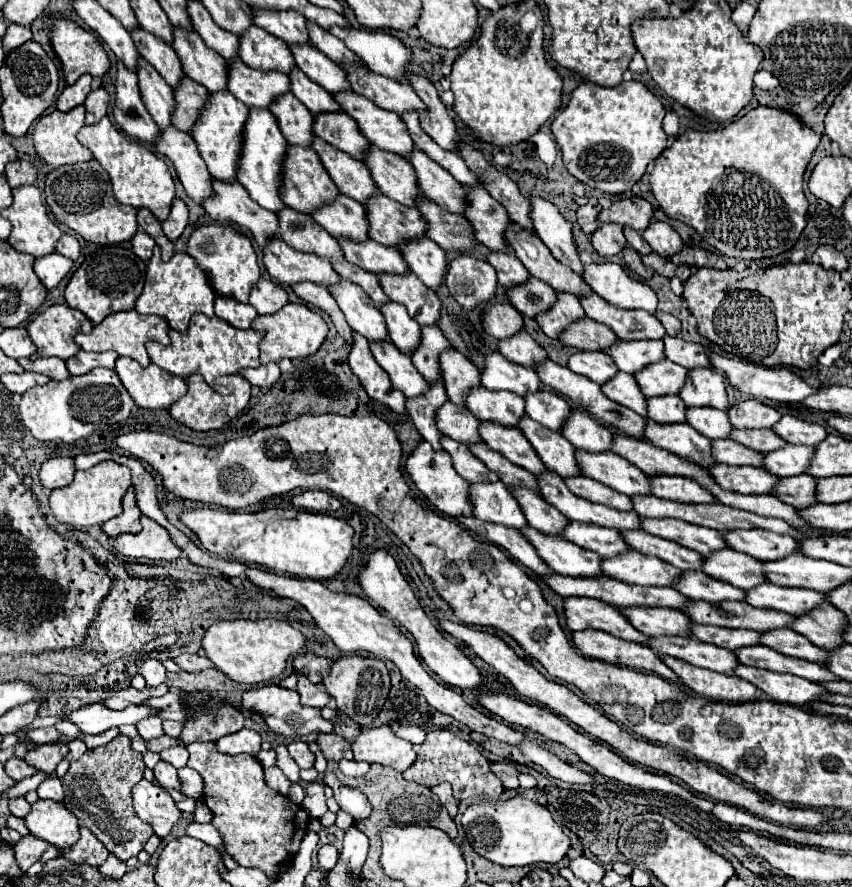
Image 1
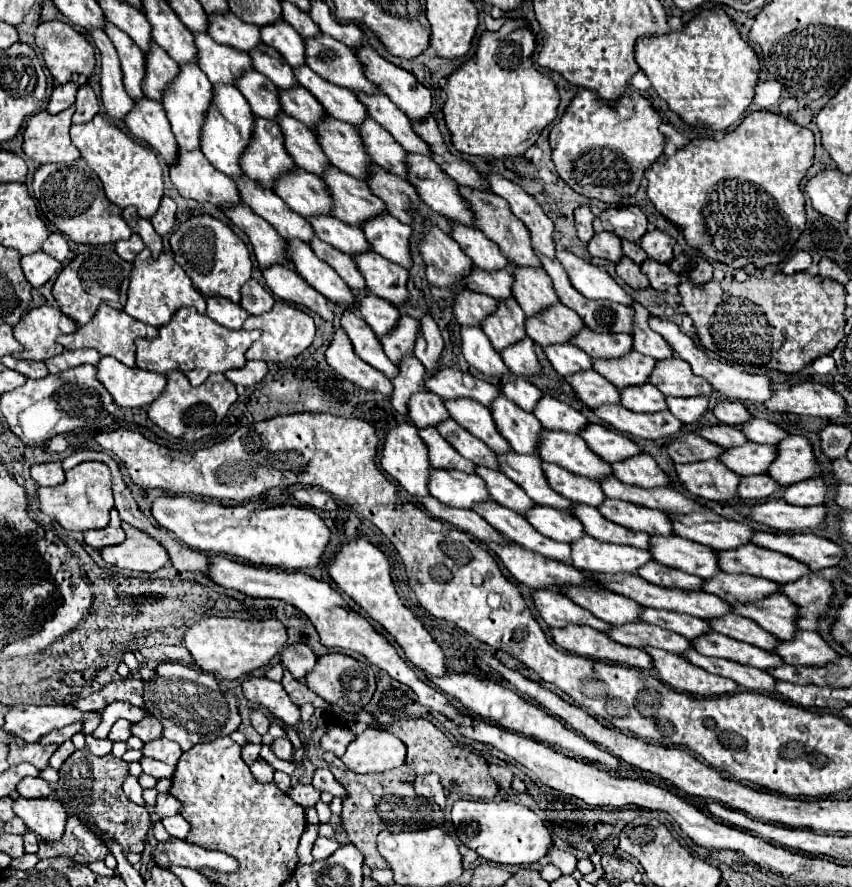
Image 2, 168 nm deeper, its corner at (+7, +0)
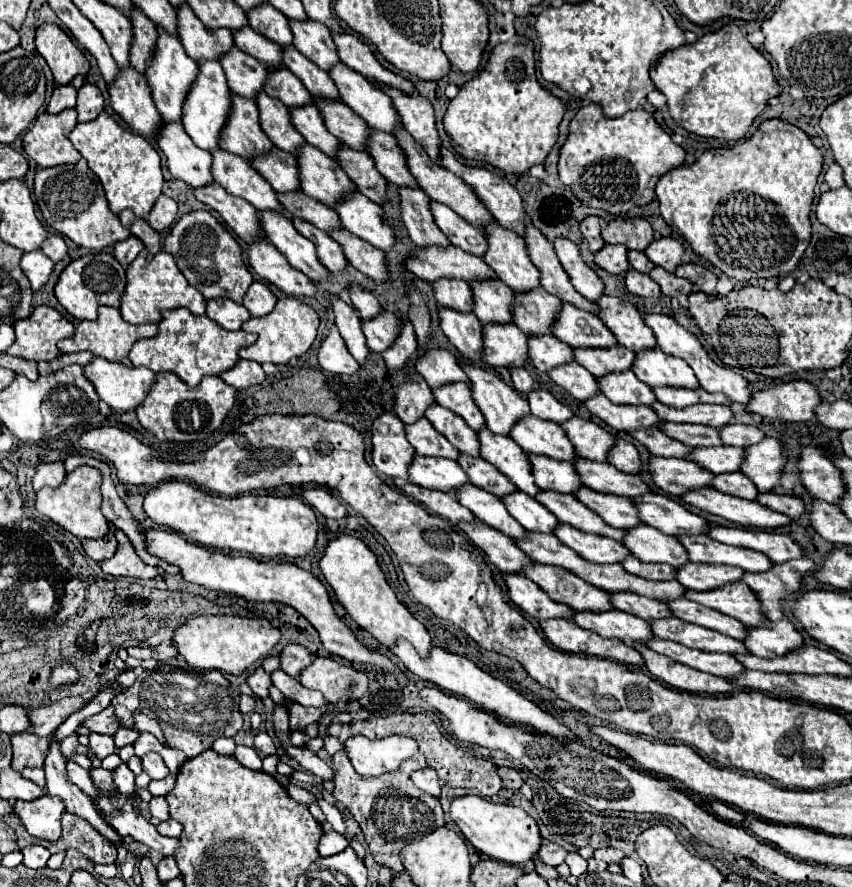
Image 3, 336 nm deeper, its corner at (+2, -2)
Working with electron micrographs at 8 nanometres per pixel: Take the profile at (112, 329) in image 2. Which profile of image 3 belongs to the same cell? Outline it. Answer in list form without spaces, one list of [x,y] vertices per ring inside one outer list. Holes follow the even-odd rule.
[[[99,307],[99,317],[93,321],[81,321],[77,325],[77,331],[73,337],[65,339],[59,343],[59,349],[63,353],[77,353],[77,351],[91,351],[93,355],[105,357],[109,361],[119,361],[125,365],[131,365],[129,359],[129,351],[133,347],[133,343],[141,337],[155,337],[157,335],[157,325],[147,323],[147,325],[129,325],[125,323],[125,319],[121,319],[119,309],[113,307]]]

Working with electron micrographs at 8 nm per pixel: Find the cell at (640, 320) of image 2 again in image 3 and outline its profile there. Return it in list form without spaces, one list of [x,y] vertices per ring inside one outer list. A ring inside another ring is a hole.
[[[609,295],[601,297],[597,305],[601,307],[599,319],[613,331],[619,345],[635,353],[657,349],[657,339],[653,339],[653,331],[645,327],[645,317],[637,305]]]

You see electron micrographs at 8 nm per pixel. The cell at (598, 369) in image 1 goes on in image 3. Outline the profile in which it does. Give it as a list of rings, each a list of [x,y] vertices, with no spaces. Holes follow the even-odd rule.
[[[529,335],[529,361],[539,371],[551,371],[553,367],[575,361],[573,347],[561,343],[555,335]]]

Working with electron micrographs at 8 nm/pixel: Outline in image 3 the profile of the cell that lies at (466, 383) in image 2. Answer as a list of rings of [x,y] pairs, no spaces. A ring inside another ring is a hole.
[[[427,351],[417,363],[417,371],[423,375],[423,379],[429,383],[429,387],[437,389],[443,385],[451,385],[457,381],[463,381],[469,385],[469,377],[465,375],[463,367],[457,363],[457,359],[449,351]]]

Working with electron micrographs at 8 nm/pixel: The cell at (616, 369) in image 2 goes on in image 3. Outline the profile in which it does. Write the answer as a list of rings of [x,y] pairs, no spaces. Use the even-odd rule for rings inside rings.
[[[621,345],[609,349],[575,349],[575,361],[595,377],[609,375],[611,371],[631,371],[635,357],[633,351]]]

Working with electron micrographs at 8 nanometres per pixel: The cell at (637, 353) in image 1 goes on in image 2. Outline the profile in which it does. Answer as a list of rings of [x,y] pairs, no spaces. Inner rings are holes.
[[[588,327],[580,329],[570,343],[598,359],[616,359],[632,349],[632,337],[628,333],[598,333]]]

